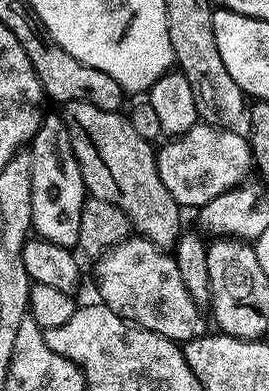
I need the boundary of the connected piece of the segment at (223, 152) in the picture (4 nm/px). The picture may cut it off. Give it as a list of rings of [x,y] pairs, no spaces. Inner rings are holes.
[[[196,124],[189,132],[167,140],[157,150],[157,163],[161,184],[169,188],[169,196],[179,203],[180,207],[198,208],[204,206],[213,196],[221,196],[235,186],[248,181],[250,170],[253,170],[251,143],[231,128],[220,128],[206,124]]]

